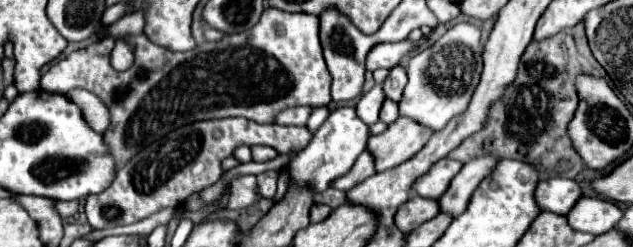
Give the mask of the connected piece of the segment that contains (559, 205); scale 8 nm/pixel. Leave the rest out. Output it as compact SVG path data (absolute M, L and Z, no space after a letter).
M566 178L542 180L538 182L534 192L534 198L540 210L548 210L562 216L570 212L570 208L576 204L580 196L582 196L580 186L574 180L566 180Z

